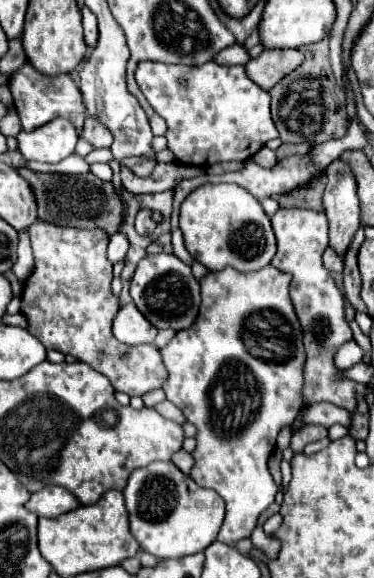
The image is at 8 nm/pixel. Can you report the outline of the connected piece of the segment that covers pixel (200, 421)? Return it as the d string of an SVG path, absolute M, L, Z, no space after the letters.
M273 265L247 275L233 271L231 267L223 271L209 271L201 279L203 303L195 323L189 329L177 331L169 345L161 349L161 357L169 373L163 383L163 391L197 429L197 447L191 453L195 465L189 477L199 487L213 489L223 497L227 511L217 539L227 545L235 545L239 539L251 537L259 515L275 501L277 485L269 473L267 461L277 445L277 435L283 427L295 421L301 409L301 367L305 351L301 329L289 299L289 281L291 277L277 271Z

